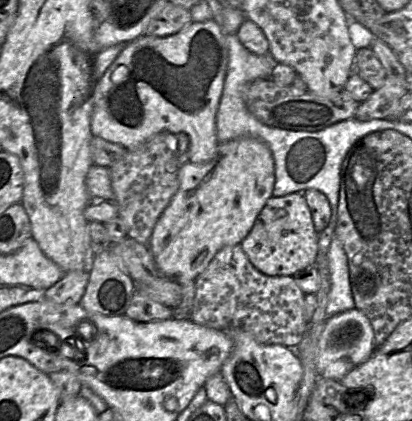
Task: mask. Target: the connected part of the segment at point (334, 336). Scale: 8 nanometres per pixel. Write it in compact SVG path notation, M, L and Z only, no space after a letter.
M350 309L328 317L317 344L316 368L319 377L340 381L346 374L367 361L374 351L374 332L368 317L359 309Z

